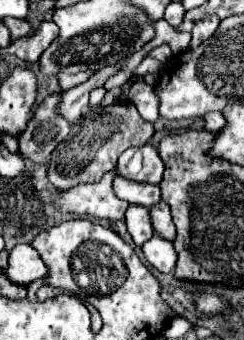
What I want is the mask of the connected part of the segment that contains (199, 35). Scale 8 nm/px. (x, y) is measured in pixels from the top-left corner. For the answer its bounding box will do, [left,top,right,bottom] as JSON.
[190,17,220,47]

